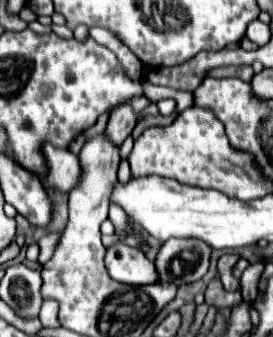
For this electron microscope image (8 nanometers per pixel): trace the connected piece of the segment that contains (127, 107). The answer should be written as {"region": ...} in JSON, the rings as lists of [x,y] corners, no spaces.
{"region":[[[128,100],[112,110],[106,132],[108,132],[108,136],[112,136],[112,140],[116,140],[116,144],[122,144],[132,134],[136,124],[138,124],[138,114],[134,112],[134,108]]]}

